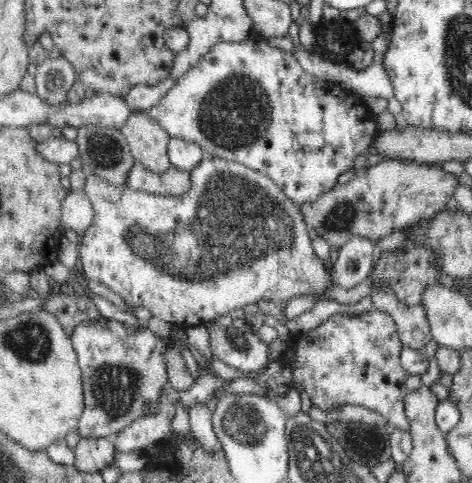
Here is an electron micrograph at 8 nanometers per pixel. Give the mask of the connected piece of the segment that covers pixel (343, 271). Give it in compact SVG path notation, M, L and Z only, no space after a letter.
M357 237L340 247L335 261L335 280L340 288L352 288L363 282L372 268L375 242Z

